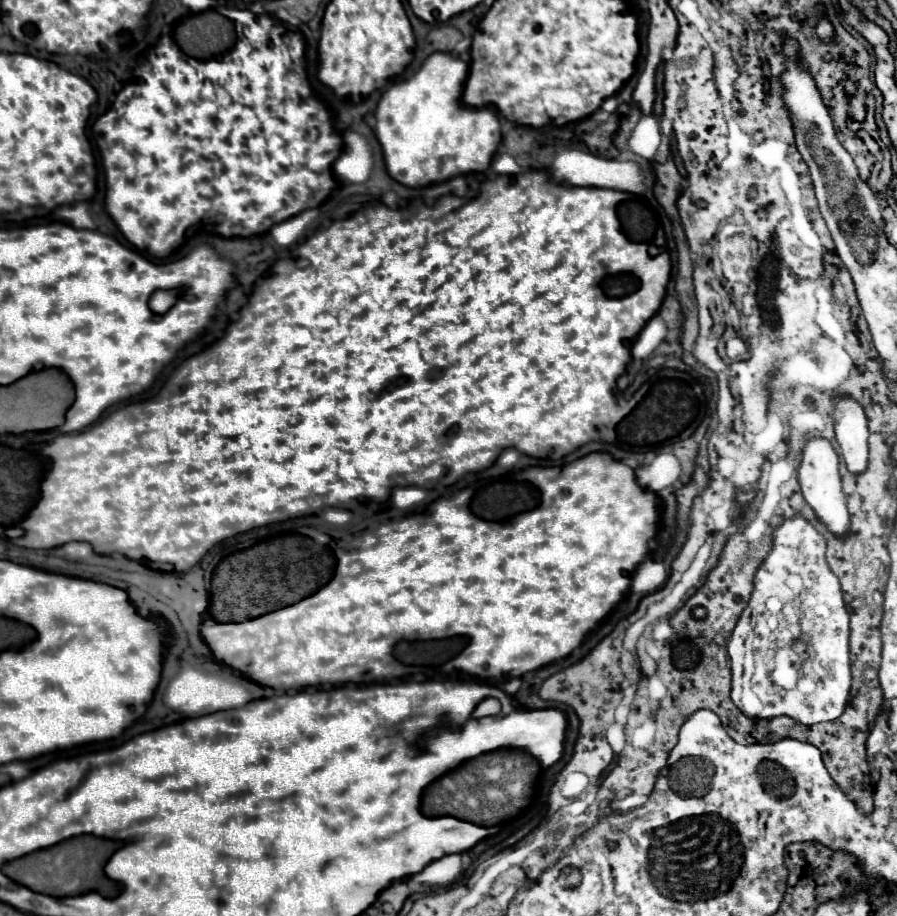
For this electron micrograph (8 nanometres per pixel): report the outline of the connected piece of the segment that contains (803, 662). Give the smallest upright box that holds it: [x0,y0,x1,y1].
[727,515,849,725]

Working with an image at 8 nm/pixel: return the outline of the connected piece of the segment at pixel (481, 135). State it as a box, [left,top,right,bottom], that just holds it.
[375,53,501,187]

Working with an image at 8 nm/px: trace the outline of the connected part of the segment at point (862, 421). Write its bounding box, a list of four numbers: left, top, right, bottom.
[835,397,869,475]

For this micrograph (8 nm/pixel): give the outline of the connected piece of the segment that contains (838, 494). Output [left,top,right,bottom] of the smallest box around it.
[799,437,849,537]

